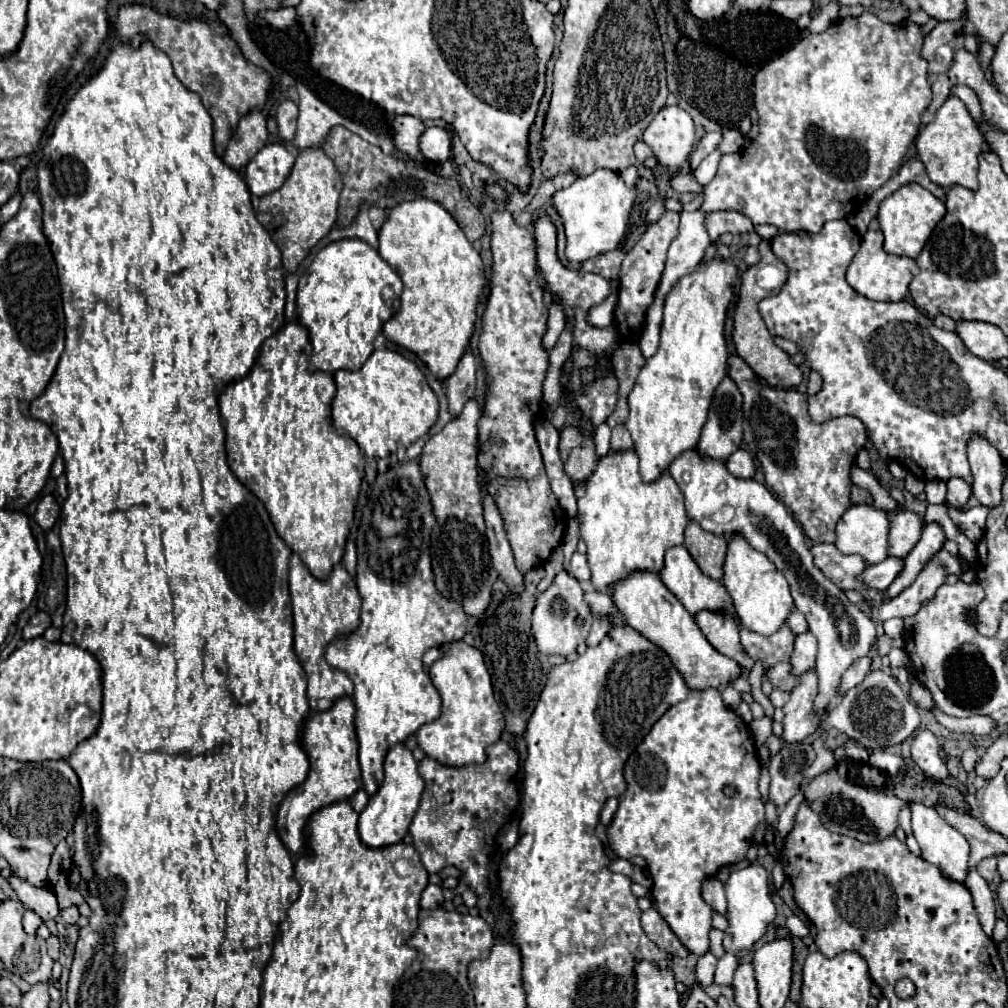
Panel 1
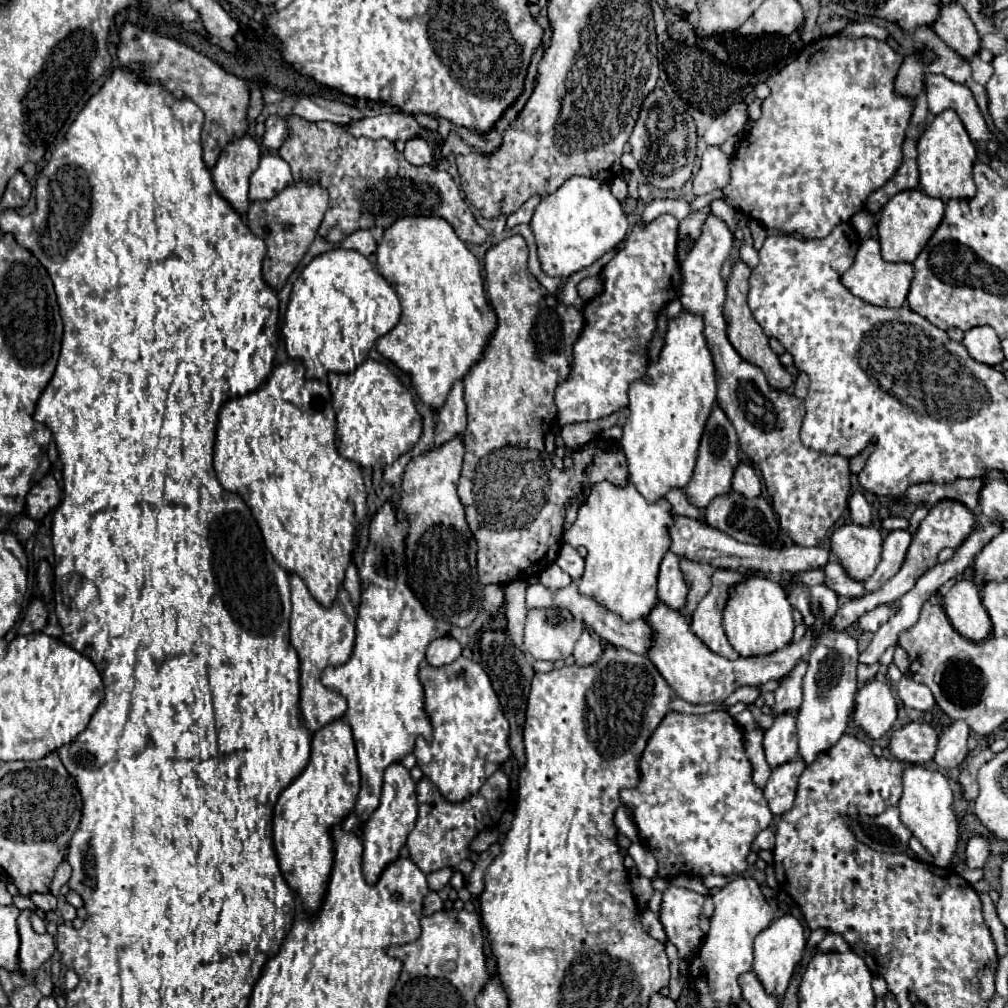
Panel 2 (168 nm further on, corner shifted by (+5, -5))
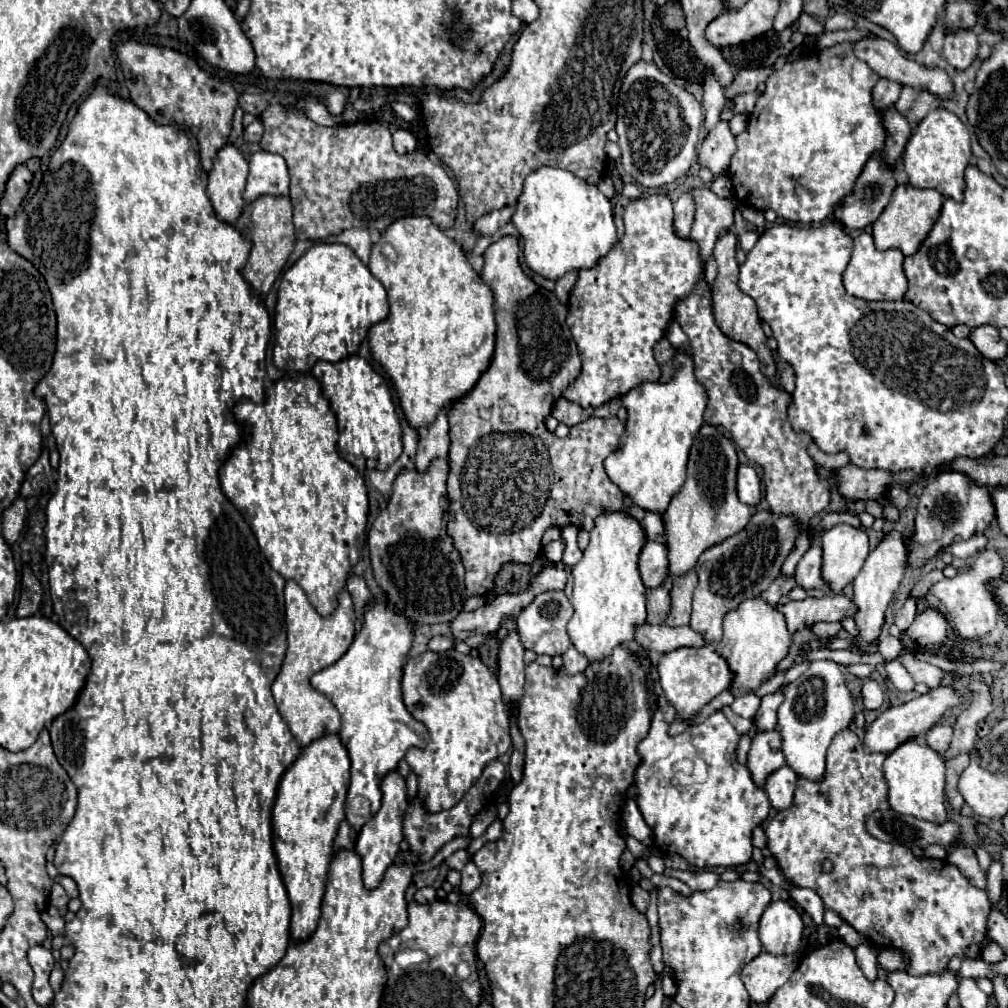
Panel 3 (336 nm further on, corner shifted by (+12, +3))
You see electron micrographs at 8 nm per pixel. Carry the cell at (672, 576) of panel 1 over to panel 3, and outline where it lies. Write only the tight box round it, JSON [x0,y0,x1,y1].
[638,542,668,588]

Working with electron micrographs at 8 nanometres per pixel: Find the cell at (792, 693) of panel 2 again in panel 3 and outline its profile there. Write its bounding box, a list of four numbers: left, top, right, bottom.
[754,692,784,732]

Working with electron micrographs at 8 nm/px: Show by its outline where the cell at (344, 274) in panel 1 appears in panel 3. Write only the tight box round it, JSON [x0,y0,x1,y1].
[274,244,388,372]

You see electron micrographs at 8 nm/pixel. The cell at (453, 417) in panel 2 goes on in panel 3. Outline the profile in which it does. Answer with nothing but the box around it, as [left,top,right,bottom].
[416,410,448,470]

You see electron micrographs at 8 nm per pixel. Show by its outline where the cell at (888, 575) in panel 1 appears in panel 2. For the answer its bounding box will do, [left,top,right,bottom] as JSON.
[823,560,867,598]

